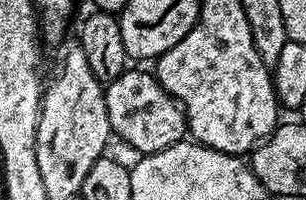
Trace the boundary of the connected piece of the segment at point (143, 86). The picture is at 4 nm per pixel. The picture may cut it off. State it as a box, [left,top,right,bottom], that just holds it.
[105,69,187,156]

